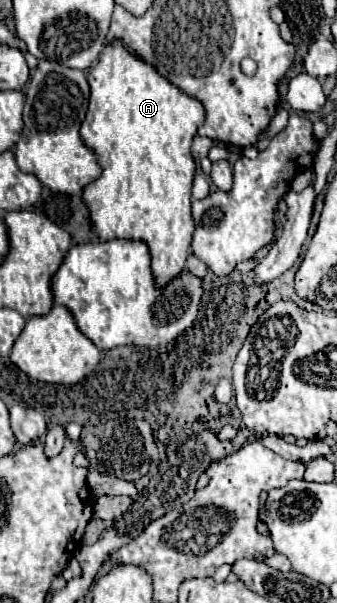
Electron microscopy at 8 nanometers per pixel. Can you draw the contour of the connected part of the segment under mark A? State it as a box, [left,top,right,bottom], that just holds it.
[80,39,206,287]

